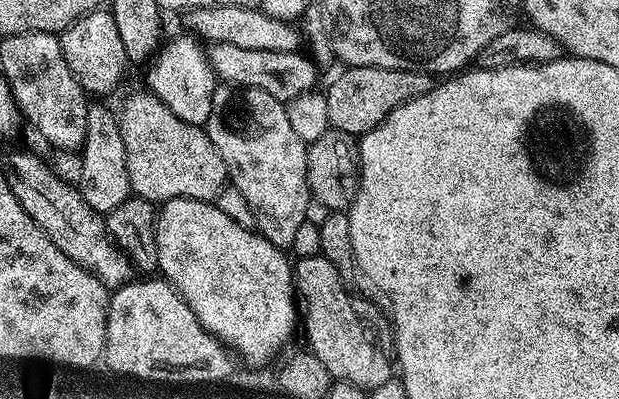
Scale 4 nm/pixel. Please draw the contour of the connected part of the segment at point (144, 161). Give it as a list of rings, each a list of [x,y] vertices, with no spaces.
[[[143,93],[144,95],[132,96],[124,105],[124,112],[119,112],[120,132],[122,133],[122,145],[126,145],[126,169],[130,173],[130,185],[132,186],[132,195],[141,199],[149,199],[154,205],[163,205],[169,199],[197,199],[198,201],[213,202],[216,197],[223,191],[229,182],[228,170],[226,169],[226,161],[222,161],[222,153],[218,153],[218,149],[214,149],[214,145],[210,141],[207,130],[203,126],[195,123],[187,123],[182,121],[182,117],[178,117],[168,108],[162,100],[151,93]]]

